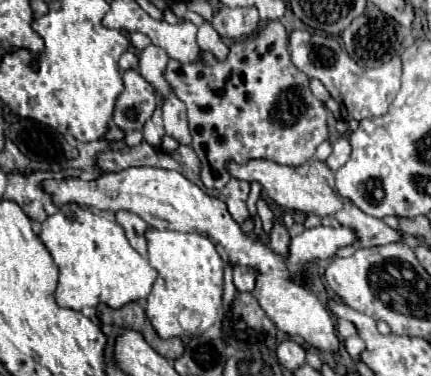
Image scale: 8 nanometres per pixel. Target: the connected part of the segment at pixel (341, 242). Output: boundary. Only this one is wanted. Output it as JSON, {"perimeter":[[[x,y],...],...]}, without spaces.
{"perimeter":[[[313,227],[301,235],[291,237],[289,255],[285,257],[287,267],[307,265],[317,259],[331,259],[339,247],[351,245],[355,233],[347,227]]]}

